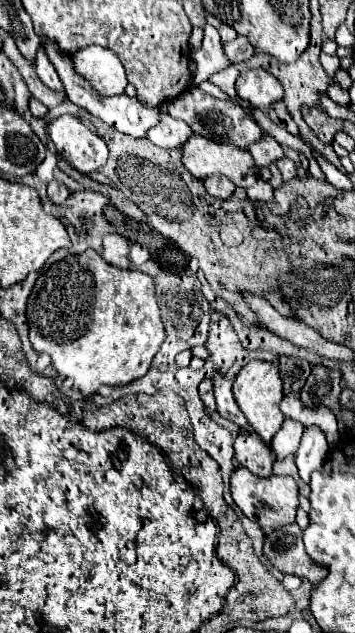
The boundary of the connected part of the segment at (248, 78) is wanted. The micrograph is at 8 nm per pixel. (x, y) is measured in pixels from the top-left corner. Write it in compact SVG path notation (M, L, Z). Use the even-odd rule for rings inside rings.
M263 68L241 72L235 86L237 86L237 94L241 98L251 102L251 106L261 108L263 112L269 110L271 104L275 104L283 98L281 82Z

